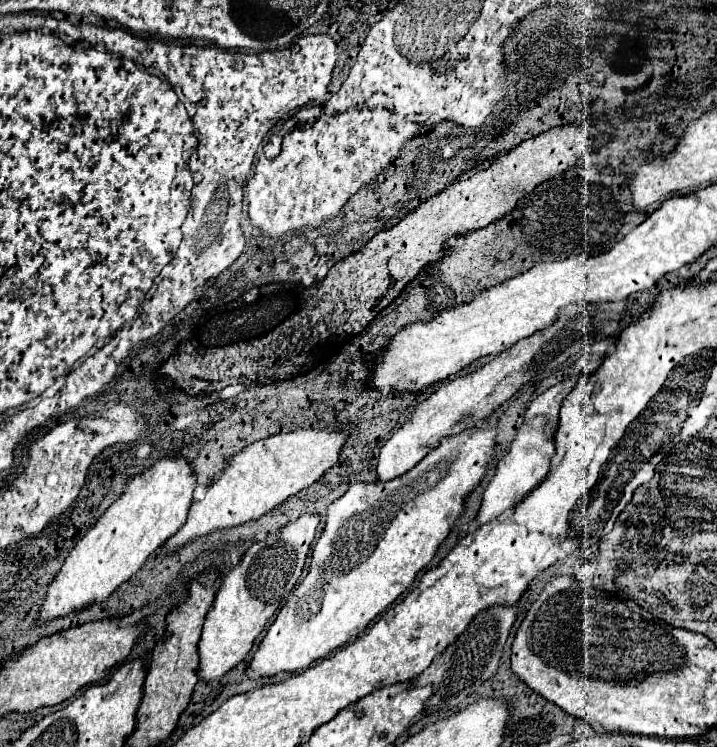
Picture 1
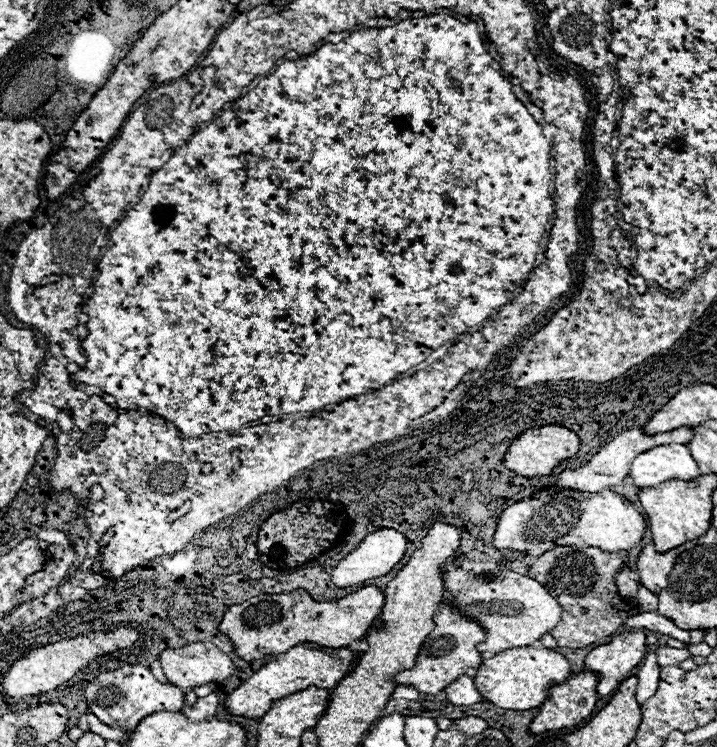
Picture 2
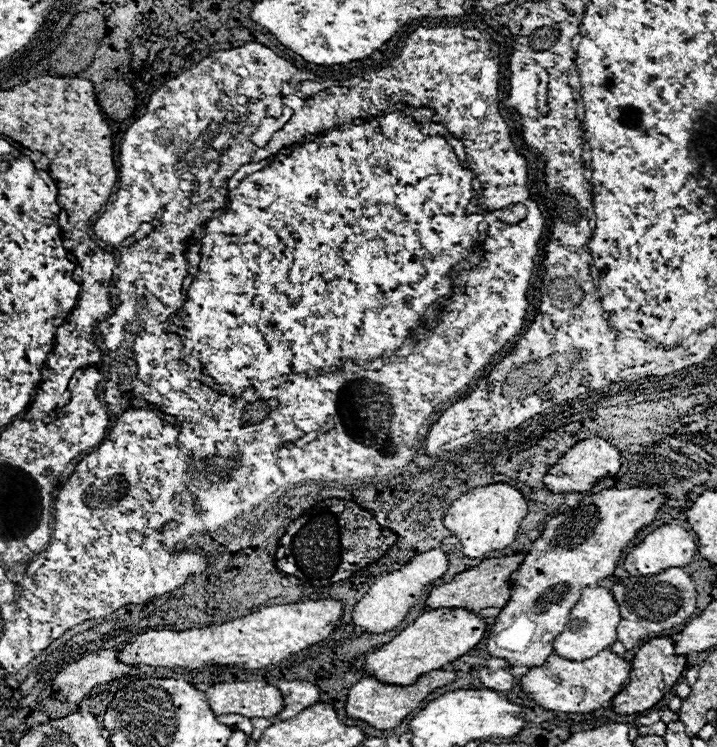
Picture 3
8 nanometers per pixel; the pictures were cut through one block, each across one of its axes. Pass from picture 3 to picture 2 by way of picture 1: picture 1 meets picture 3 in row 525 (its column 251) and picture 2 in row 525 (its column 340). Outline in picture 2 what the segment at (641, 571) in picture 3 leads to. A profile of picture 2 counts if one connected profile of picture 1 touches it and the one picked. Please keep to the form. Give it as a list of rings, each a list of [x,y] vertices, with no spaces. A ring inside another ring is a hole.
[[[546,490],[540,498],[520,500],[508,506],[498,518],[492,544],[498,550],[518,550],[528,556],[540,556],[556,546],[590,546],[604,552],[624,552],[642,540],[644,530],[646,522],[642,514],[624,496],[612,490]]]

